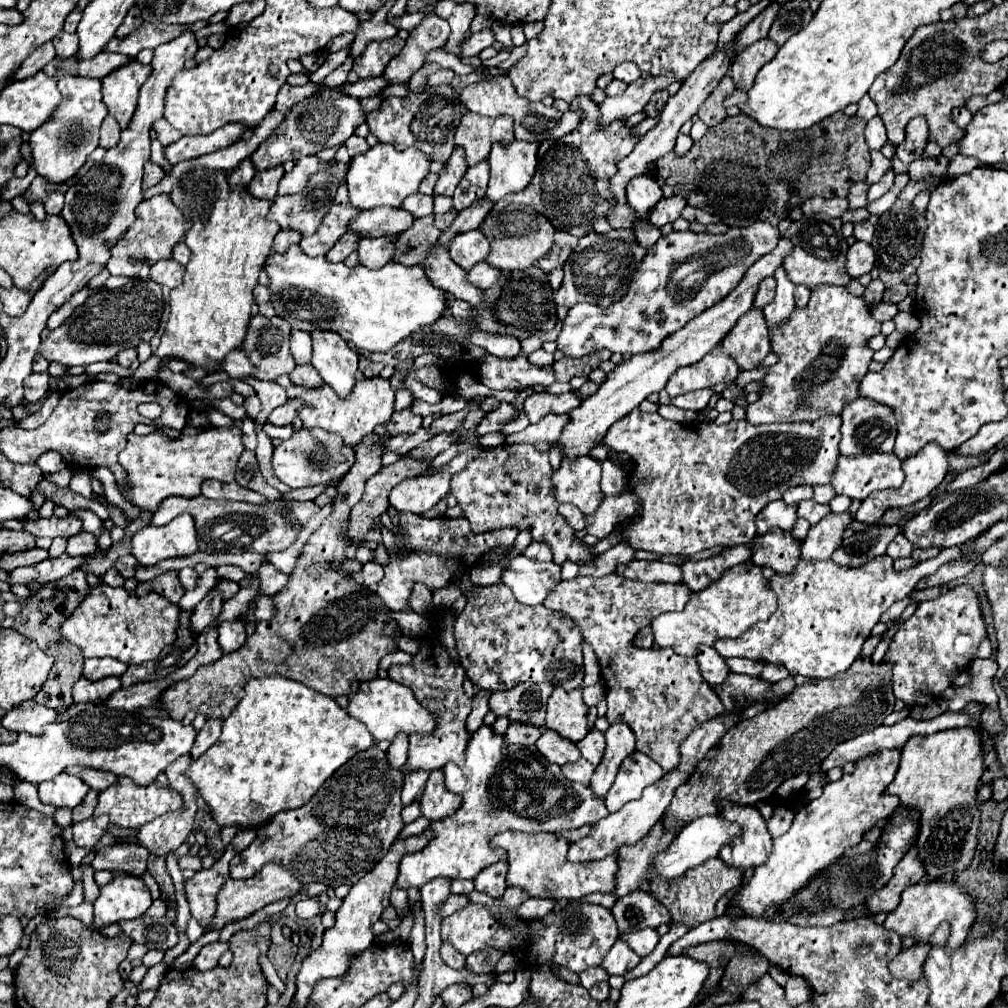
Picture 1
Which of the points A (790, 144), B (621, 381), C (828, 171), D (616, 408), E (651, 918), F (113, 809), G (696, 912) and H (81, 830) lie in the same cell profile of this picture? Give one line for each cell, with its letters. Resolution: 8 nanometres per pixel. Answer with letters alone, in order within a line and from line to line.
A C
B D
E
F
G
H

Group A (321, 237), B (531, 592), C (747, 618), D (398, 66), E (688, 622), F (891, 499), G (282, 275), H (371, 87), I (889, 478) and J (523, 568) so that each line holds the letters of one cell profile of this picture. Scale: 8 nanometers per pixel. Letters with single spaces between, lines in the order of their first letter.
A
B J
C E
D
F
G
H
I

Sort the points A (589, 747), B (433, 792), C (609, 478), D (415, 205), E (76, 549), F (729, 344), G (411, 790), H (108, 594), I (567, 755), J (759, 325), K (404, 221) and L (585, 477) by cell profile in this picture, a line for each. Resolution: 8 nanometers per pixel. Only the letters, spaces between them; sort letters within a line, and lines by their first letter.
A
B
C
D
E
F J
G
H
I
K
L

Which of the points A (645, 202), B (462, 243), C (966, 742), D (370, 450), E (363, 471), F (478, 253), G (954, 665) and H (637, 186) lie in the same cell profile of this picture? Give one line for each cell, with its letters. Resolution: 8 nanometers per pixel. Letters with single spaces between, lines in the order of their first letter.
A H
B F
C
D E
G

